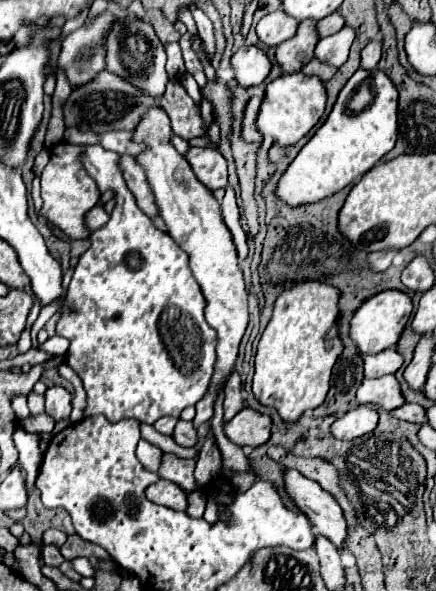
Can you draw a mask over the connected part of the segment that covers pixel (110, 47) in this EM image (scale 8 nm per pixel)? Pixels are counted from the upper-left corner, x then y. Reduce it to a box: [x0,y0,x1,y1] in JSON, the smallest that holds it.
[106,20,168,96]

